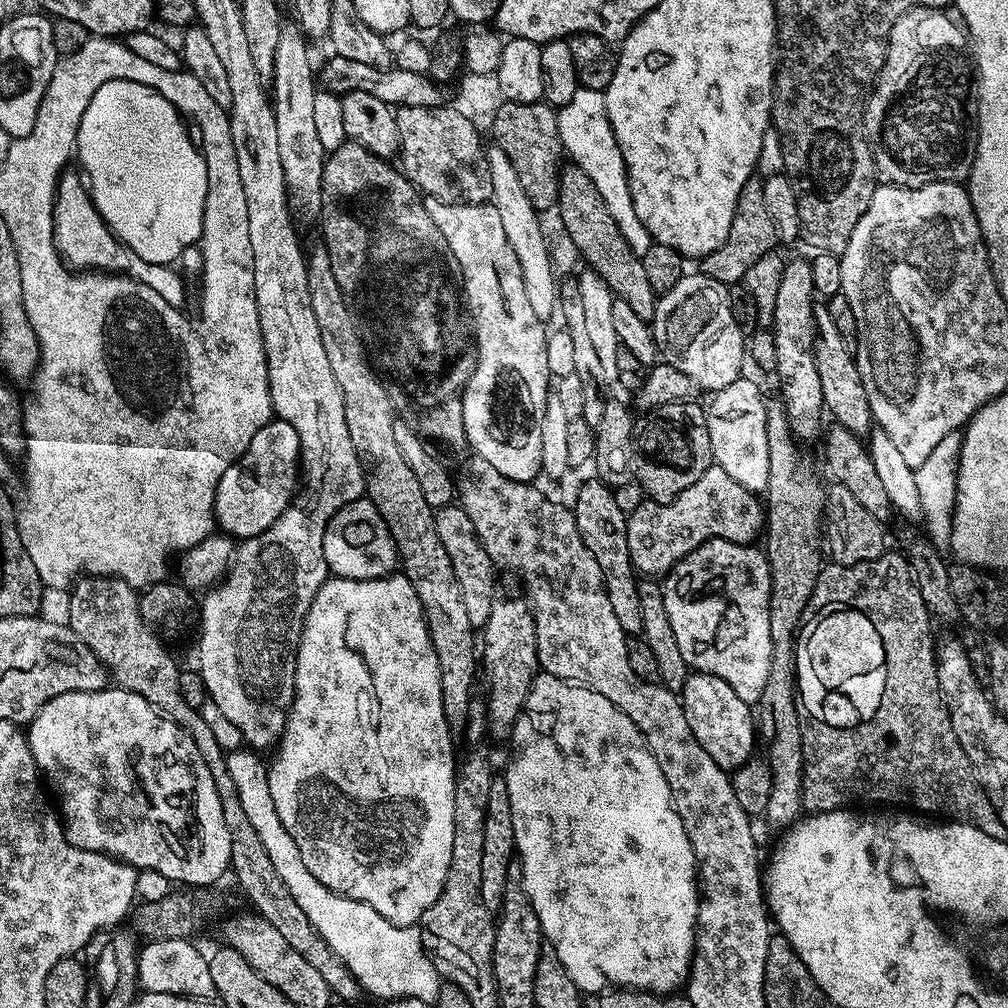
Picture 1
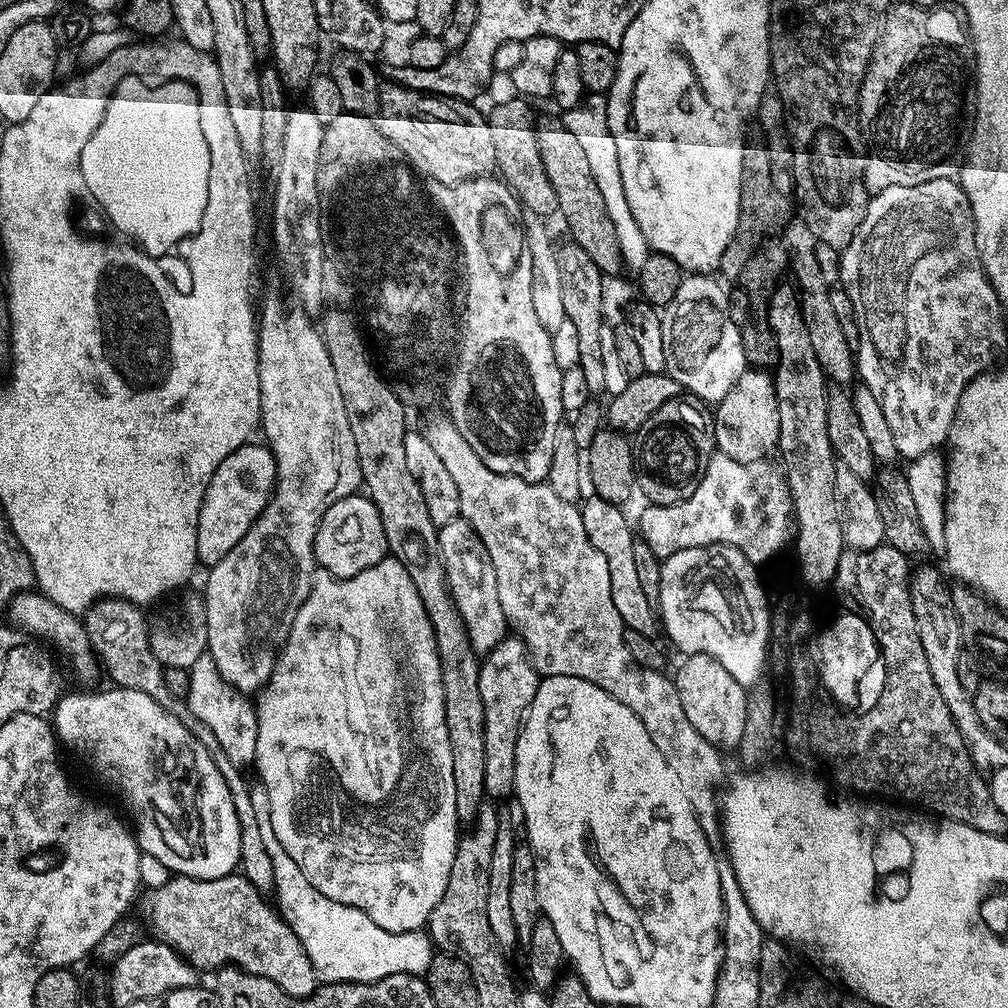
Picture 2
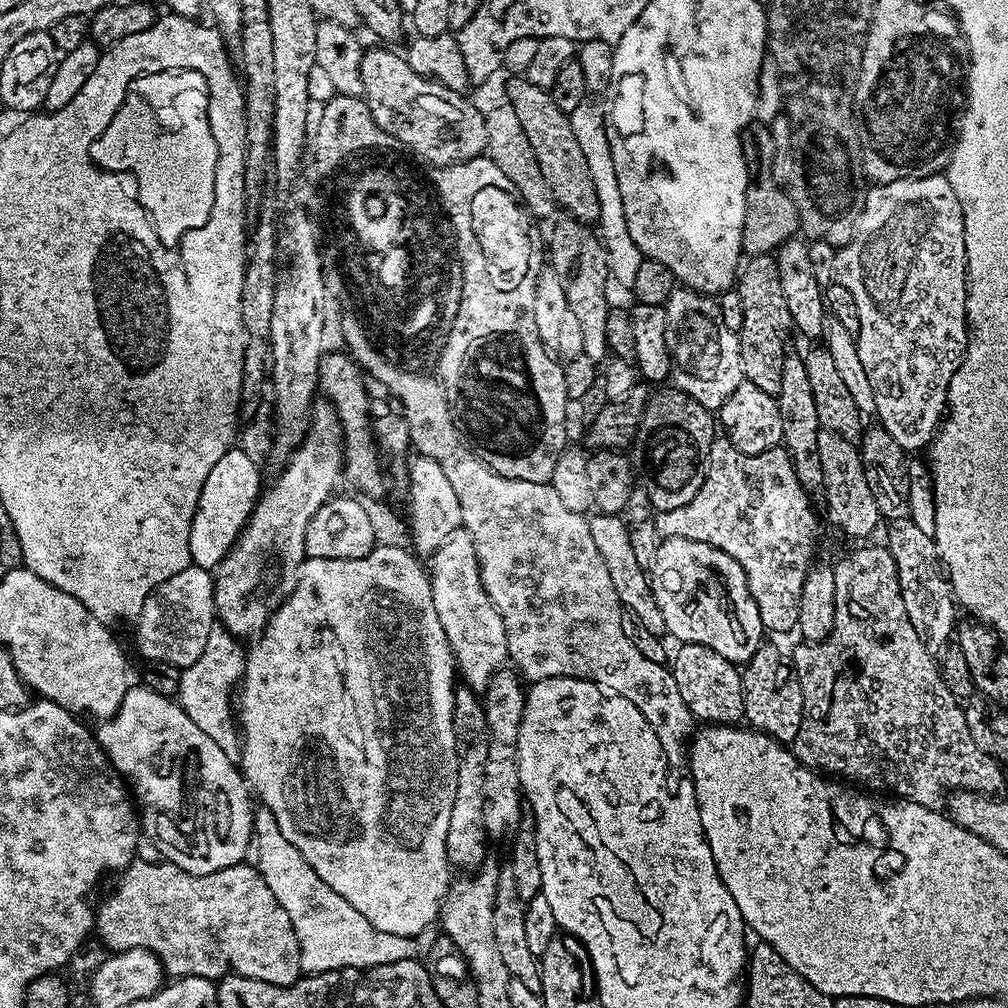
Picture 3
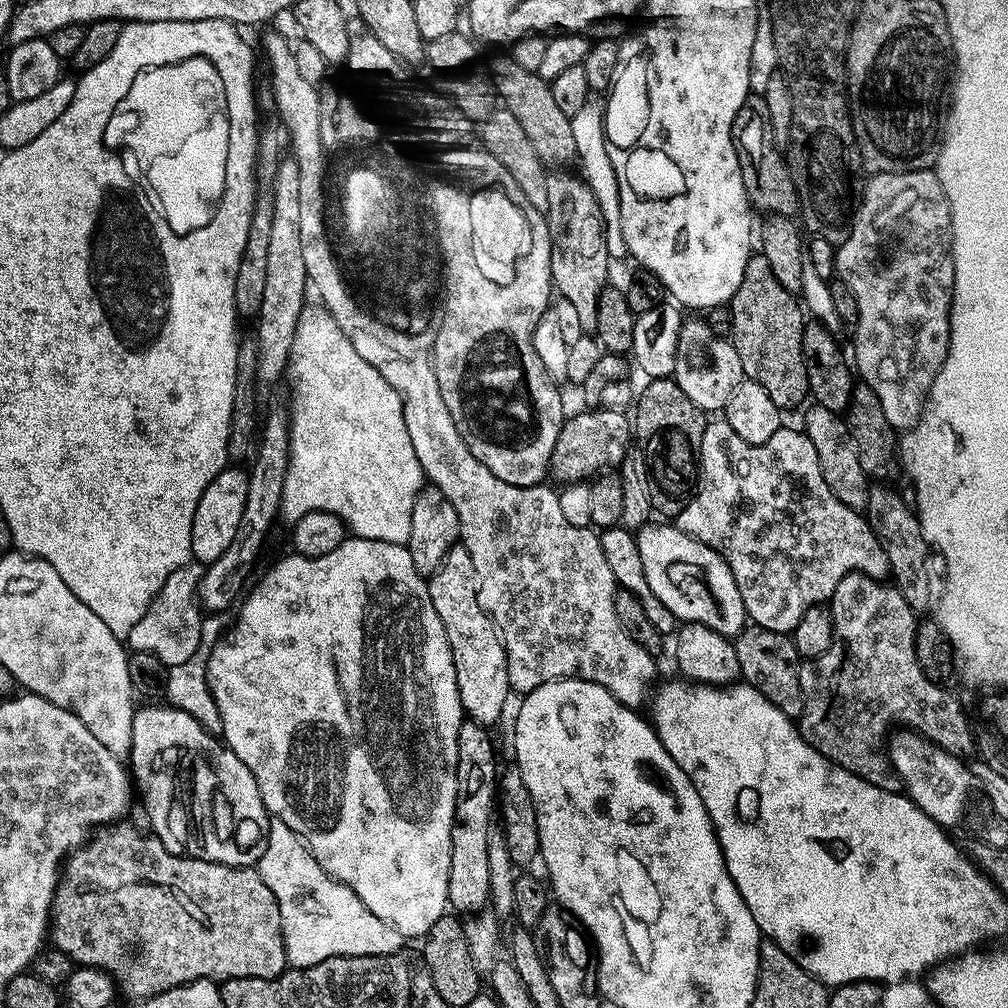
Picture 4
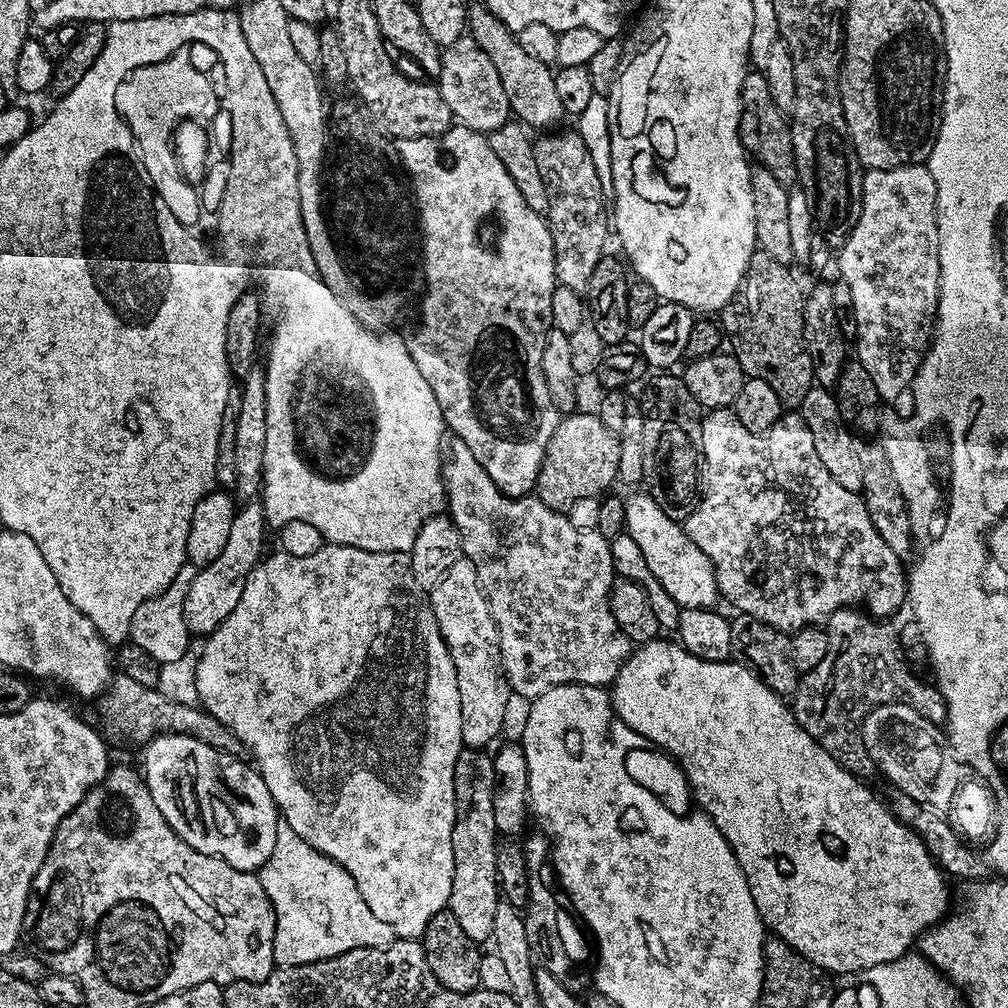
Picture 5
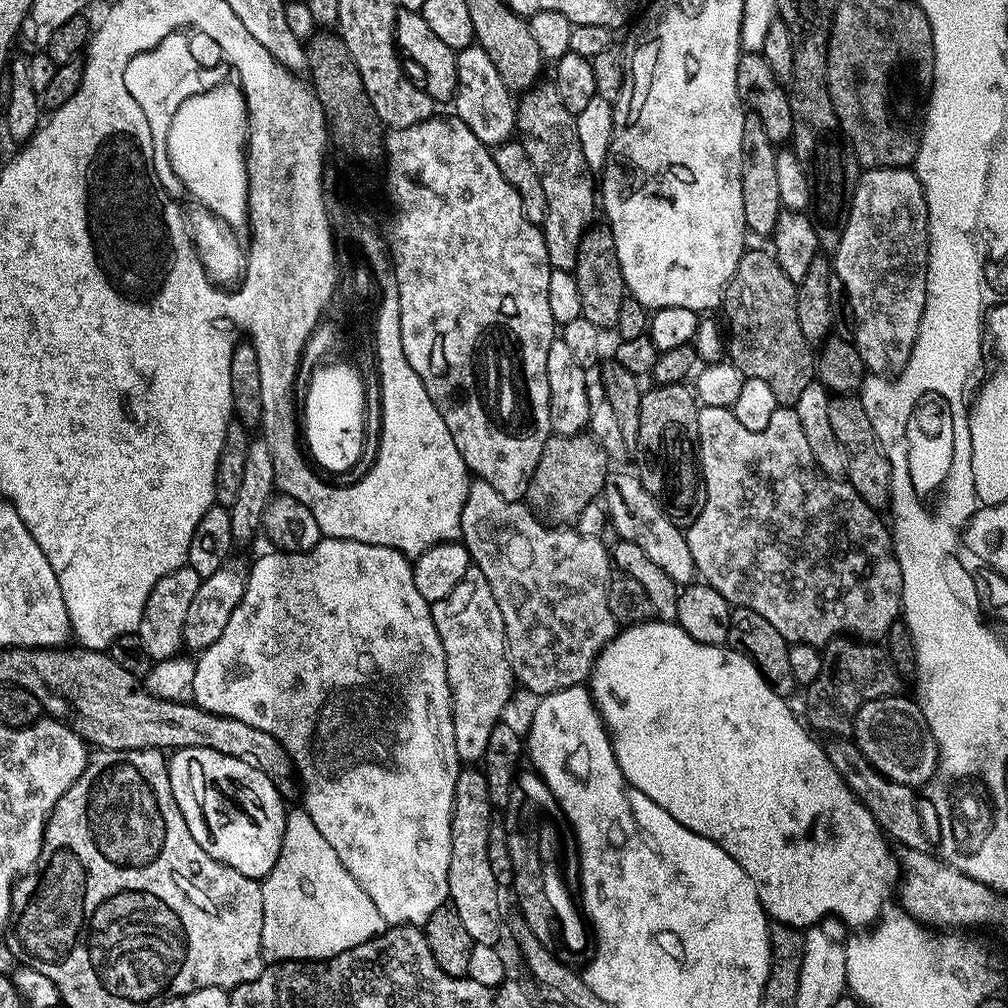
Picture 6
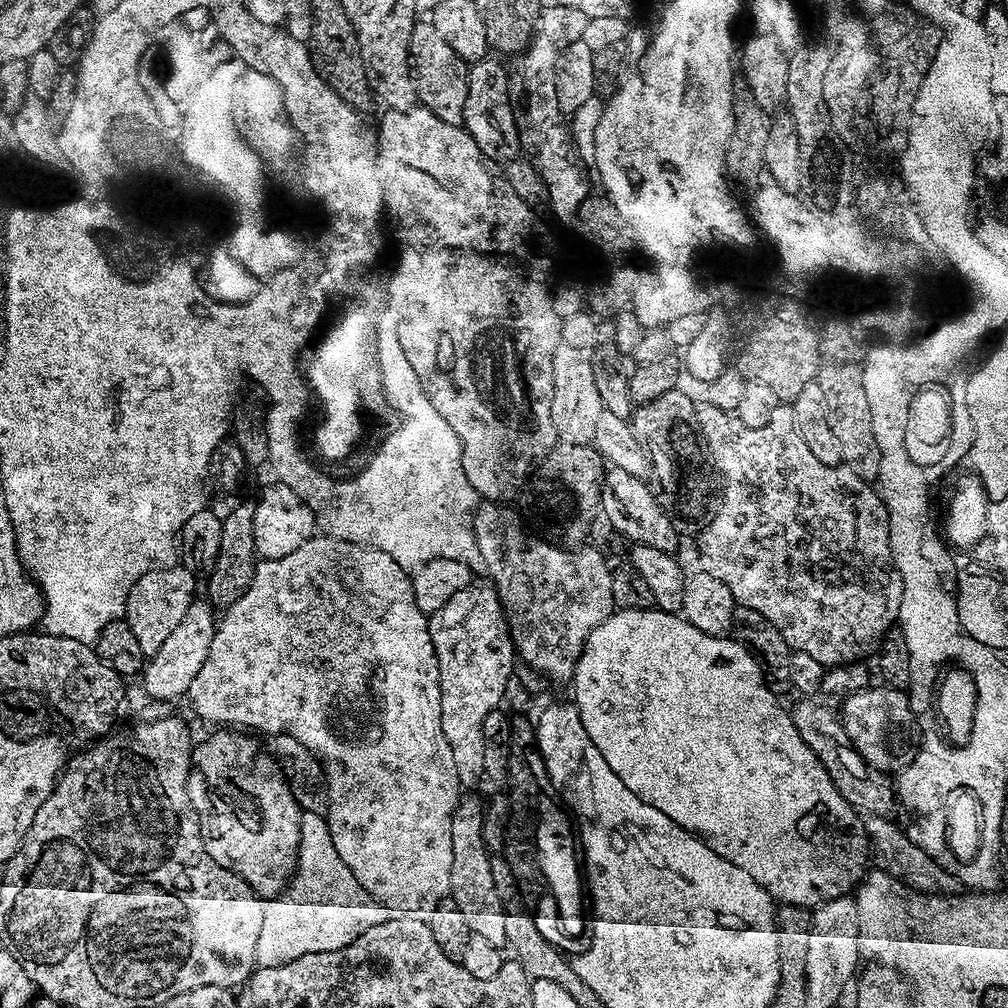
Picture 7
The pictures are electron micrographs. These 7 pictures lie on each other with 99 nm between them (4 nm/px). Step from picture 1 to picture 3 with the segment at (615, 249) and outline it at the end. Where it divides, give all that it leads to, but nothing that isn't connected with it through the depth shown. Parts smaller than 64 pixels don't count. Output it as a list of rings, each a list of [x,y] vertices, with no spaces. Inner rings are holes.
[[[526,78],[510,80],[506,102],[514,114],[518,114],[518,123],[526,133],[530,146],[534,146],[534,158],[538,158],[538,166],[542,166],[542,178],[546,178],[546,186],[550,186],[557,205],[561,209],[565,208],[563,211],[577,220],[599,221],[598,193],[594,190],[594,178],[590,178],[590,166],[586,166],[586,157],[578,147],[578,138],[574,138],[572,133],[569,113],[554,106],[554,98],[549,89],[534,86]]]

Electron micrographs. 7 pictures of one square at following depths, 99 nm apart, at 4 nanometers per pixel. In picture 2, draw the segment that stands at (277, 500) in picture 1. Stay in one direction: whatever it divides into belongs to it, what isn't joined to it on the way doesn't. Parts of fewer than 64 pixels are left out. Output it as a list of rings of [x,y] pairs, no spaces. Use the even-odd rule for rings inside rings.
[[[249,442],[243,444],[234,454],[226,454],[222,458],[222,466],[214,470],[214,478],[210,478],[210,486],[206,486],[206,494],[202,498],[202,510],[198,510],[198,534],[196,535],[196,558],[201,565],[211,566],[222,562],[238,542],[254,526],[254,522],[262,514],[262,510],[272,499],[272,489],[276,486],[276,459],[267,443]]]

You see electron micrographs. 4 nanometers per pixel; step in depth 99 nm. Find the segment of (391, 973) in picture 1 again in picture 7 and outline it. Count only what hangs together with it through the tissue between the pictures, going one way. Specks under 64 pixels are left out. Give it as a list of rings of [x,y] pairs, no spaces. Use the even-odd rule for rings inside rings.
[[[305,812],[300,818],[300,845],[296,851],[296,866],[284,889],[278,896],[264,900],[262,910],[262,934],[258,934],[258,947],[254,949],[256,968],[282,966],[286,962],[294,962],[294,958],[302,958],[302,954],[318,954],[338,950],[354,938],[366,934],[370,926],[378,926],[389,919],[389,909],[376,901],[354,878],[350,866],[338,858],[338,850],[334,850],[334,842],[330,838],[327,819],[319,812]]]

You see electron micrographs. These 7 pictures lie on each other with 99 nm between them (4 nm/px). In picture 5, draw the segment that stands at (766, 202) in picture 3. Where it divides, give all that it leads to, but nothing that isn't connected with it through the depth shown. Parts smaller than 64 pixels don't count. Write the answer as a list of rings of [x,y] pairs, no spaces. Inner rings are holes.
[[[748,70],[744,74],[740,91],[740,141],[745,153],[759,167],[770,170],[770,174],[774,174],[778,182],[785,186],[797,183],[792,130],[785,113],[774,106],[774,100],[770,98],[770,88],[766,86],[766,78],[760,70]]]

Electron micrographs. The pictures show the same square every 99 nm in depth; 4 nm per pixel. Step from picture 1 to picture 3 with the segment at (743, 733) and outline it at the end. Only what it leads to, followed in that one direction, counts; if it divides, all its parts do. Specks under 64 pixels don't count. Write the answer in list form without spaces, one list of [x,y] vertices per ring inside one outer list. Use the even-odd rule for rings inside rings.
[[[680,644],[677,652],[670,660],[670,671],[674,682],[678,682],[678,691],[682,694],[682,702],[692,711],[697,721],[708,724],[735,725],[744,714],[744,678],[741,669],[731,664],[718,650],[710,650],[710,646],[701,644]]]

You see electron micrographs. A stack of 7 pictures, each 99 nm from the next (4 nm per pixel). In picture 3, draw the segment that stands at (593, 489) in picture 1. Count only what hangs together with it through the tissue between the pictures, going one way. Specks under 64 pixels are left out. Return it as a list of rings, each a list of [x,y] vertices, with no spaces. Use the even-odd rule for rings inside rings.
[[[599,513],[588,521],[590,535],[594,538],[594,546],[598,546],[598,554],[602,554],[602,562],[606,562],[606,571],[610,574],[610,582],[614,582],[614,590],[618,590],[621,605],[634,617],[650,634],[663,637],[668,631],[666,618],[662,618],[662,610],[658,610],[658,602],[652,593],[652,582],[649,573],[638,566],[634,550],[630,547],[628,525],[624,523],[623,515]]]

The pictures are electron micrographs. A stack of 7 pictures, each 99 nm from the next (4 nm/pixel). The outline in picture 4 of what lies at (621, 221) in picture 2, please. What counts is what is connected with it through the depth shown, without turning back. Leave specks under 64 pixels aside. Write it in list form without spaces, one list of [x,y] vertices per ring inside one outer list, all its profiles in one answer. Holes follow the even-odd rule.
[[[589,95],[586,106],[578,110],[578,114],[572,117],[572,129],[574,130],[574,146],[576,147],[576,160],[580,164],[579,175],[593,191],[597,199],[598,207],[604,219],[605,246],[609,257],[622,259],[628,256],[626,238],[622,238],[622,222],[620,221],[620,191],[618,190],[618,178],[614,174],[614,166],[610,162],[608,153],[608,140],[604,136],[604,109],[605,101],[599,95]]]

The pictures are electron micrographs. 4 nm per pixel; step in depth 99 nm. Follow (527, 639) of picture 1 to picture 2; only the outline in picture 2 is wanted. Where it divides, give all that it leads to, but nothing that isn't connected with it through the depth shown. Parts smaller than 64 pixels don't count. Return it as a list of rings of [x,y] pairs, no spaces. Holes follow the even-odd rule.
[[[515,634],[505,635],[494,650],[490,650],[480,662],[478,694],[482,694],[484,737],[486,738],[486,774],[484,791],[489,797],[508,796],[514,792],[514,754],[518,750],[520,727],[524,717],[538,694],[541,675],[532,664],[524,641]]]

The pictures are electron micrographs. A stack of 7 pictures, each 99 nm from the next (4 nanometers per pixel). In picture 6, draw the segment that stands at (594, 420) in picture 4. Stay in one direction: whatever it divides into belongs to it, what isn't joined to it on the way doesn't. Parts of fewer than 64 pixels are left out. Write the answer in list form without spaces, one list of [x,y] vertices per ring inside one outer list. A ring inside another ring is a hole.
[[[553,434],[544,444],[540,461],[534,470],[533,476],[536,480],[530,478],[528,483],[532,487],[532,498],[526,503],[529,508],[536,504],[536,508],[540,508],[544,516],[548,516],[548,521],[575,521],[582,514],[582,510],[586,510],[586,506],[590,506],[590,502],[603,493],[609,471],[610,457],[591,435],[557,436]]]

